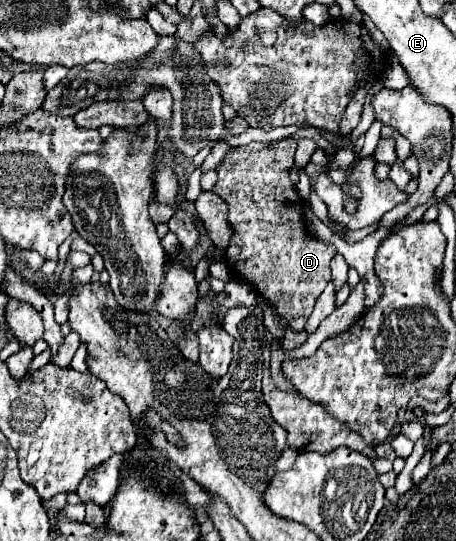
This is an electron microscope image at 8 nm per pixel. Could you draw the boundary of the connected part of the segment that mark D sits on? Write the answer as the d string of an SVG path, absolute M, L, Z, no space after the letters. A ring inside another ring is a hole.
M292 138L280 140L276 146L266 146L264 142L250 142L248 146L234 148L224 156L220 166L216 168L218 180L212 192L218 194L228 204L228 224L232 228L232 236L230 246L224 252L224 262L232 278L248 284L272 308L276 308L286 328L300 332L308 316L312 314L318 296L330 282L330 260L334 258L336 250L332 244L326 244L324 240L316 238L306 226L304 220L306 204L300 198L296 186L288 178L288 170L294 166L294 152L296 152L296 140Z

